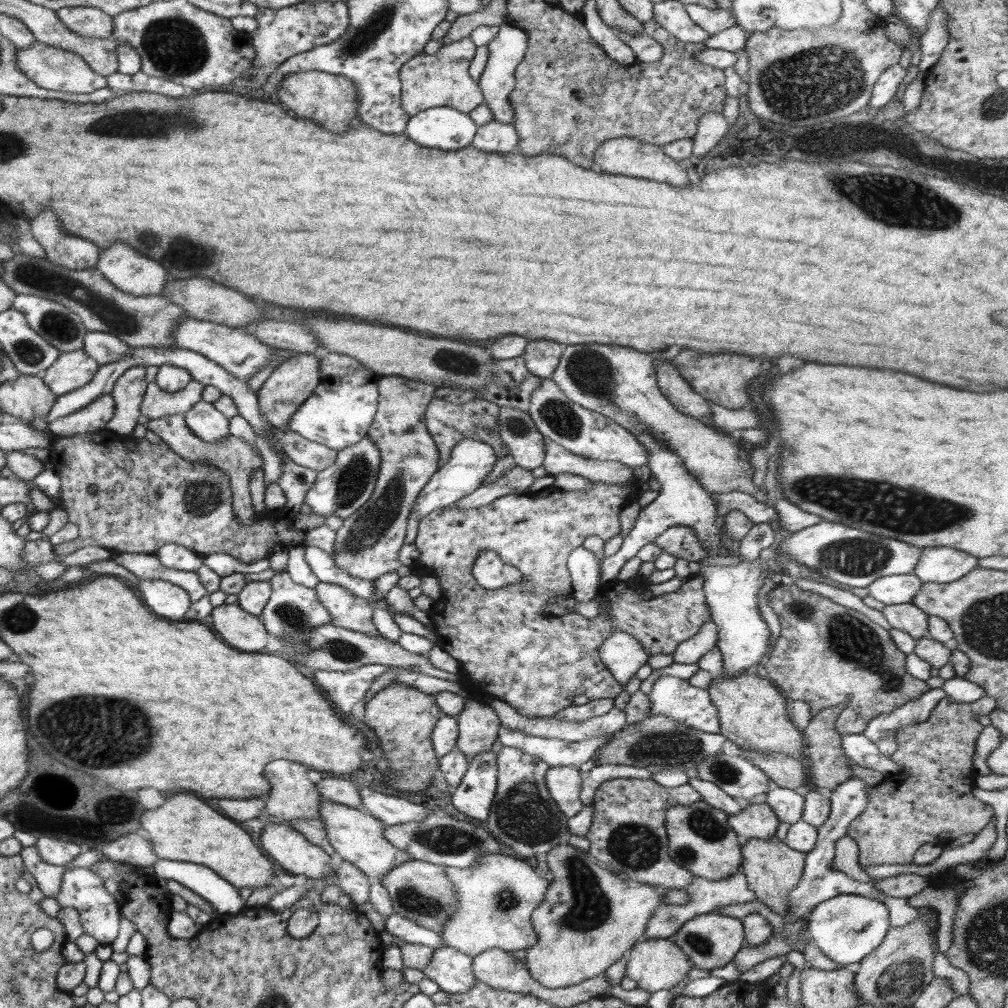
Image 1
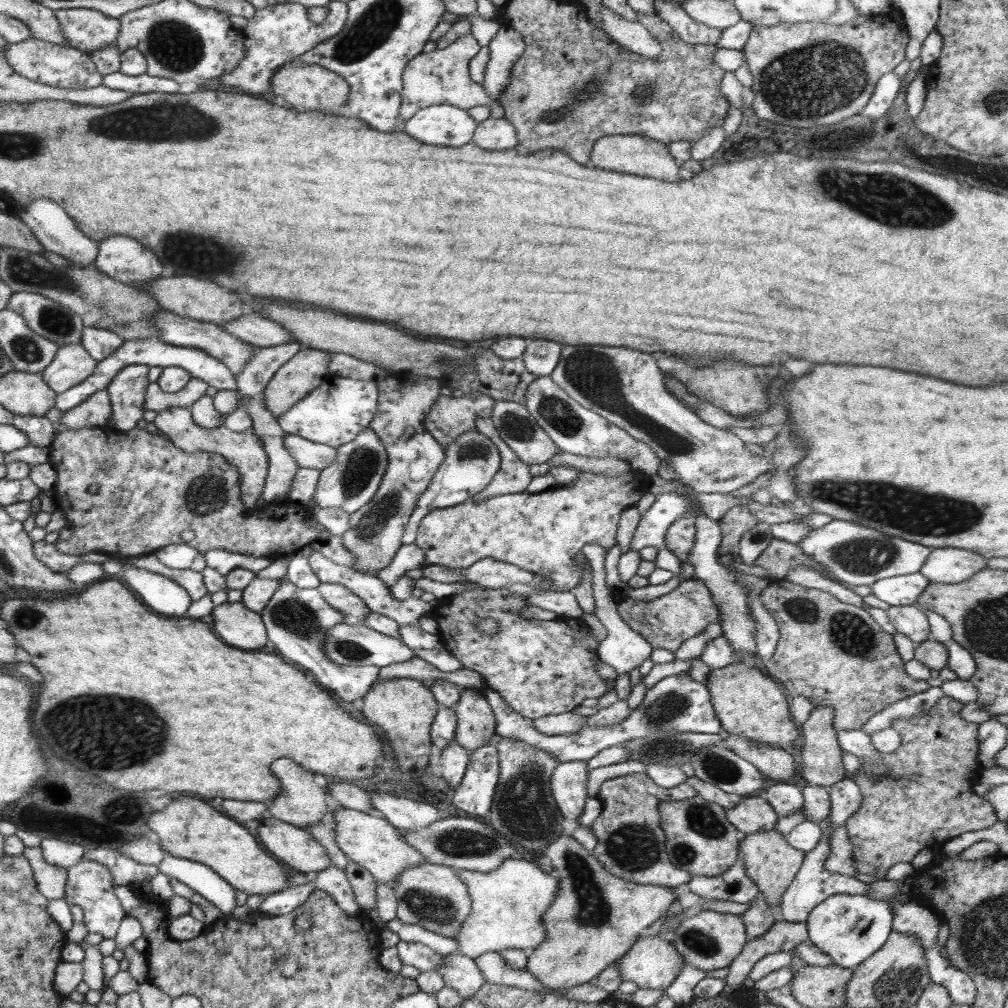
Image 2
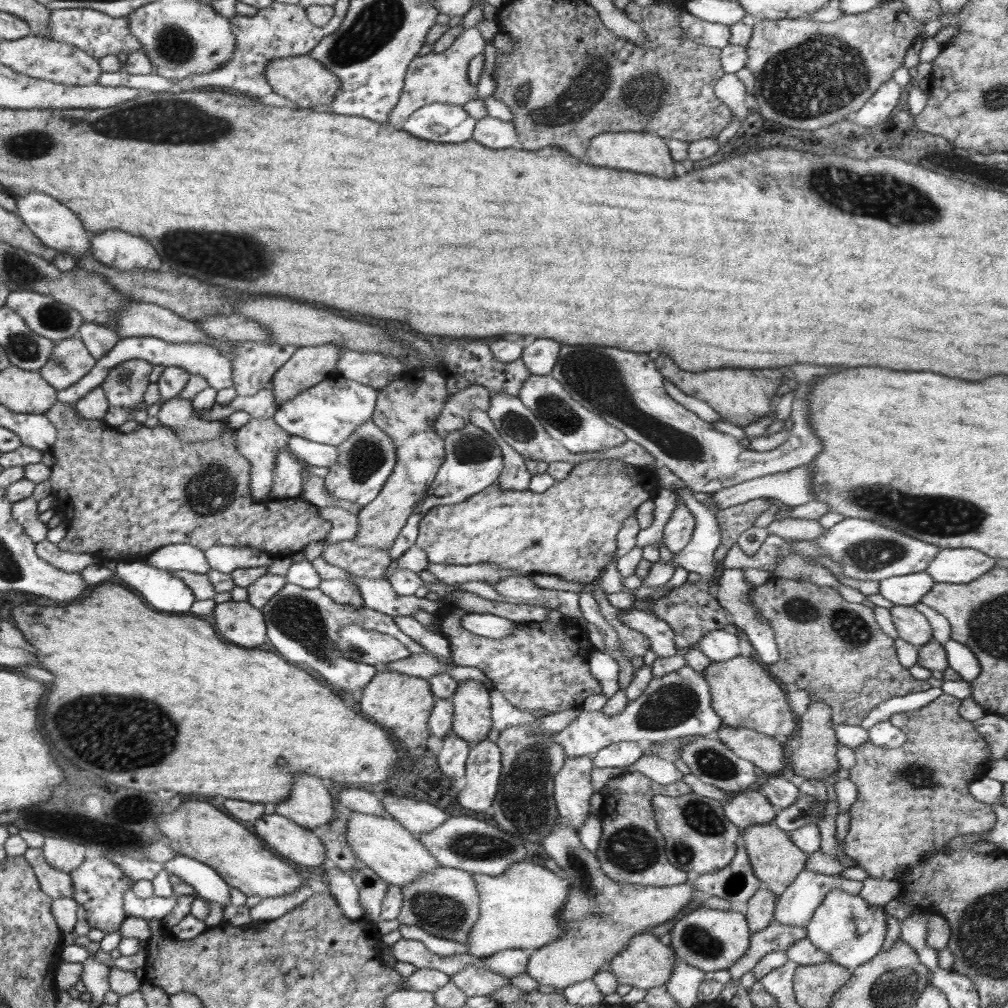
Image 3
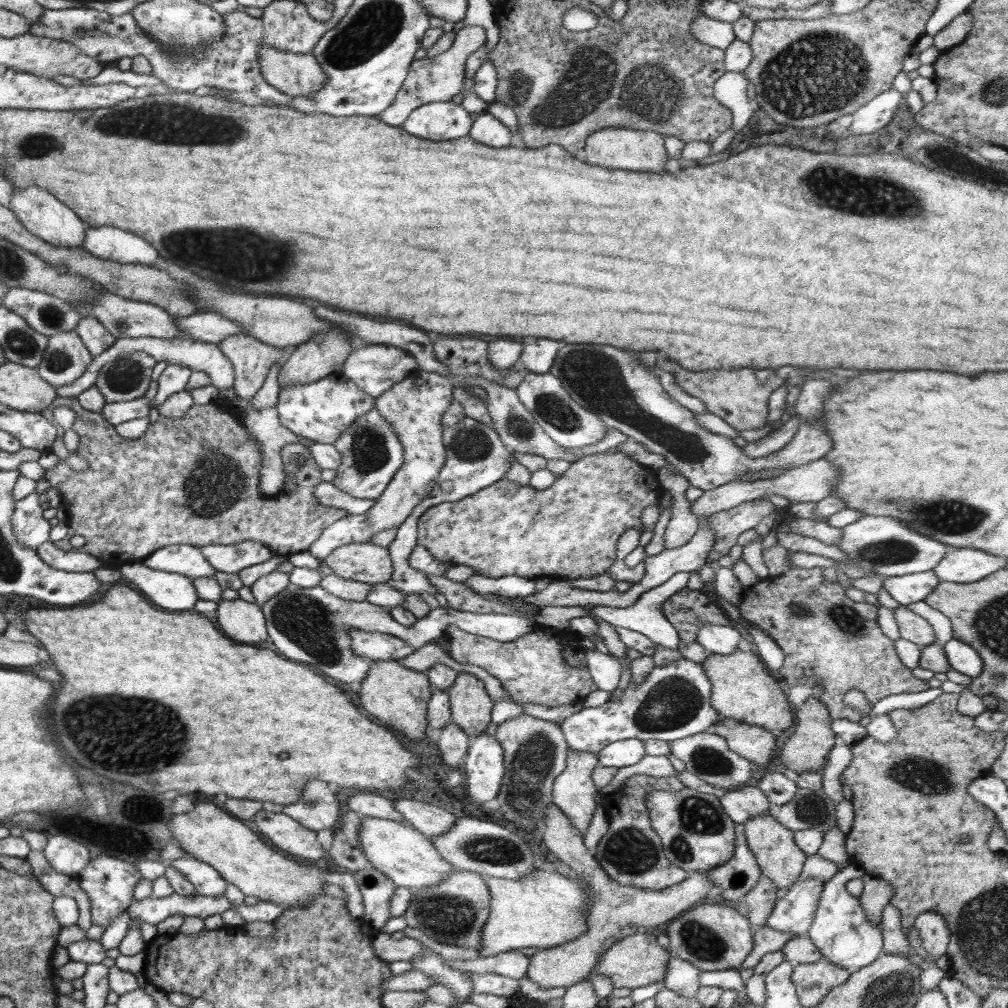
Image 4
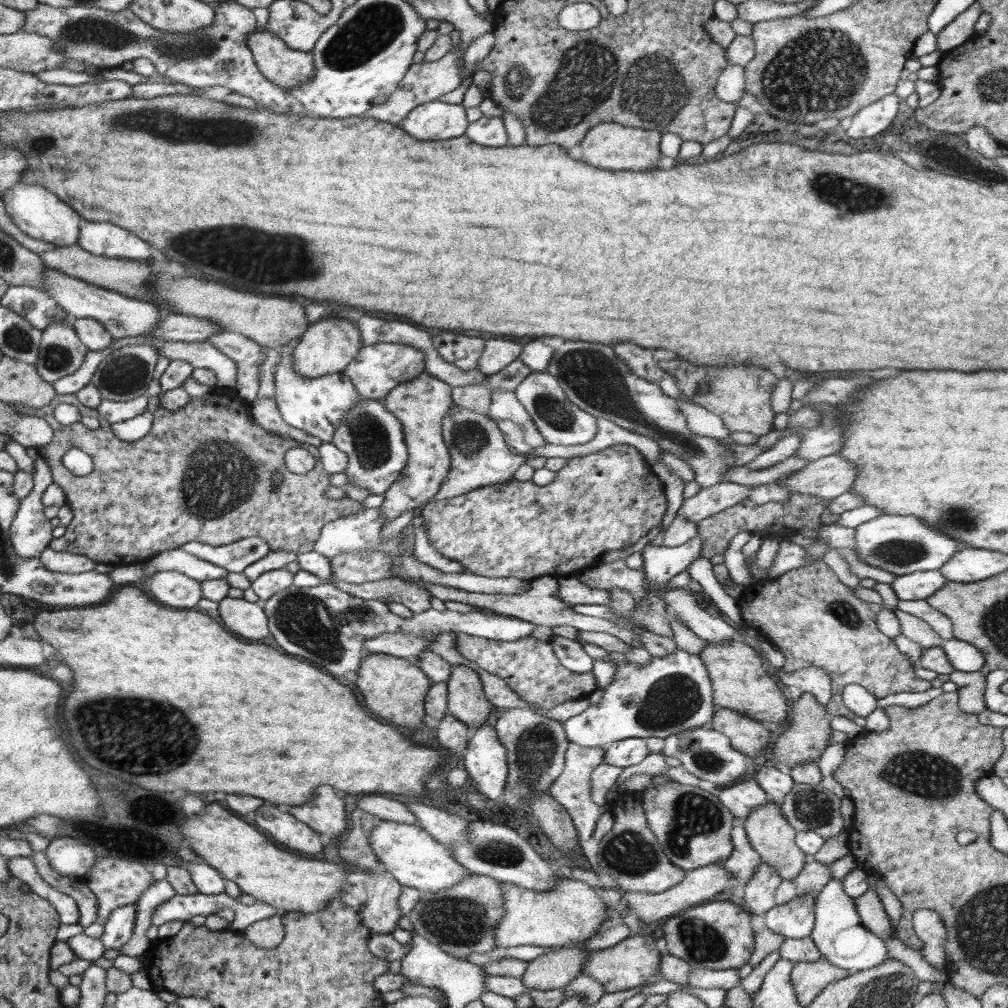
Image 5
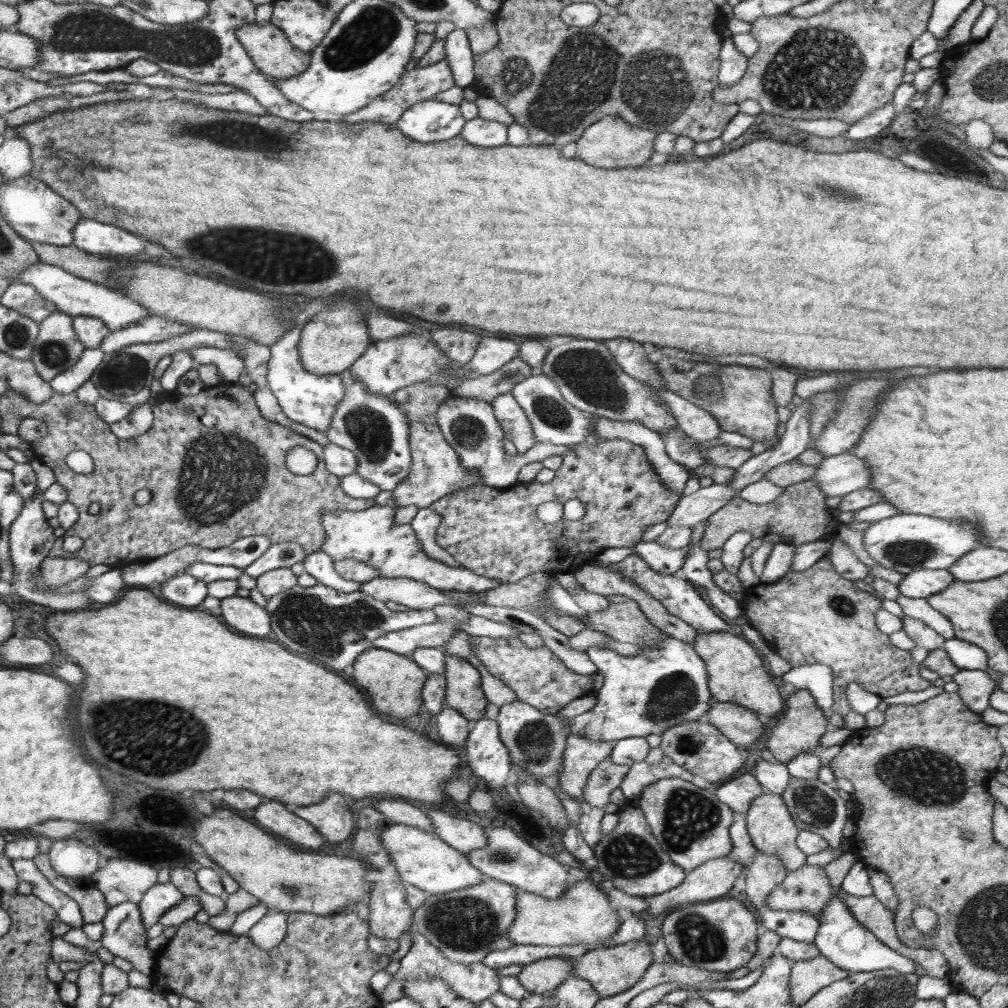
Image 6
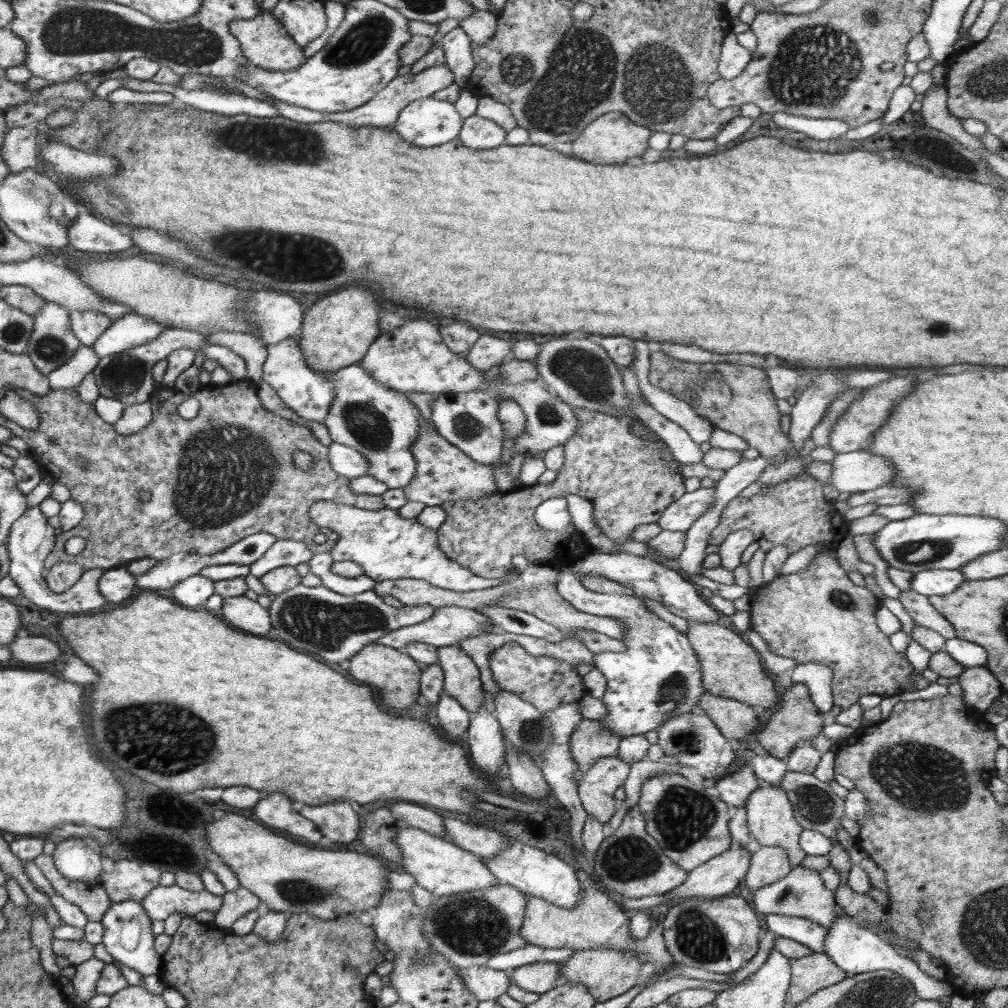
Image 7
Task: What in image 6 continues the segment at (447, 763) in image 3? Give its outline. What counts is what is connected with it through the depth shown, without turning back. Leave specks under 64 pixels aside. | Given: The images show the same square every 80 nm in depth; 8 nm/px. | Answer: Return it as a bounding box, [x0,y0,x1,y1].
[436,704,472,749]

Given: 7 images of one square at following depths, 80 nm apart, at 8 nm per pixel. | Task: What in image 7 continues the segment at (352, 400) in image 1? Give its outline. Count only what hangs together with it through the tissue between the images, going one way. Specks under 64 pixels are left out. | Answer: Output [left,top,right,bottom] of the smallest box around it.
[263,336,335,422]

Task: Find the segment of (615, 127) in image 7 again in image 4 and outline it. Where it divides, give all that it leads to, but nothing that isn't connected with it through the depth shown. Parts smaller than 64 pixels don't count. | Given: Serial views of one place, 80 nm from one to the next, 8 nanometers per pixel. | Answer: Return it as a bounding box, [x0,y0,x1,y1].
[584,128,669,172]

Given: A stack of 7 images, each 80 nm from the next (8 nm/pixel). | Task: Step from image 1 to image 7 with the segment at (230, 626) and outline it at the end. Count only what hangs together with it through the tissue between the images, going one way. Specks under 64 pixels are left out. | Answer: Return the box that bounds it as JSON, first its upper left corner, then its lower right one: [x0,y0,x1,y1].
[223,595,273,637]

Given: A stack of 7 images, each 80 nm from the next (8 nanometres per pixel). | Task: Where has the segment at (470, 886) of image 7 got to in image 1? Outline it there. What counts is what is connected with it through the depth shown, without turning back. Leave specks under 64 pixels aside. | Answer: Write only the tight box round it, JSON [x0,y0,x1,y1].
[319,801,414,881]

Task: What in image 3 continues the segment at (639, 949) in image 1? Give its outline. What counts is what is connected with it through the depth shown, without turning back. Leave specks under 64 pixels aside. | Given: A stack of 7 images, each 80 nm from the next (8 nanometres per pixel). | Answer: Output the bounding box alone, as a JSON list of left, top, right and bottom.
[604,932,677,990]

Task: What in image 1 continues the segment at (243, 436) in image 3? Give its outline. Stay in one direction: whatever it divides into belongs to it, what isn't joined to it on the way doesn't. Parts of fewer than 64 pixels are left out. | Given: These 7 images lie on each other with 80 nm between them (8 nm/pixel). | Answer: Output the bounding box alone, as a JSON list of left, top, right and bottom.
[144,414,263,526]

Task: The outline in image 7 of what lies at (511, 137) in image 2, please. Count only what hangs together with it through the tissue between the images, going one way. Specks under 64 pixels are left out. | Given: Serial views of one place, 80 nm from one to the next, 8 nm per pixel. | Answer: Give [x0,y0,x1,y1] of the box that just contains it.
[458,115,506,150]

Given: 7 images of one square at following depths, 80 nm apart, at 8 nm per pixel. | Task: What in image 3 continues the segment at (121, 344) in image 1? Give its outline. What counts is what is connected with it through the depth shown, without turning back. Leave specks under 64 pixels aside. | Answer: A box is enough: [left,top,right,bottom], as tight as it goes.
[77,322,120,361]

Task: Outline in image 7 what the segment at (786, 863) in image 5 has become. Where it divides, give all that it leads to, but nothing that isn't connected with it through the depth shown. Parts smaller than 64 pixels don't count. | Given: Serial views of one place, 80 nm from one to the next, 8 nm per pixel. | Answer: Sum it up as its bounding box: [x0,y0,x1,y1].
[745,783,806,867]

